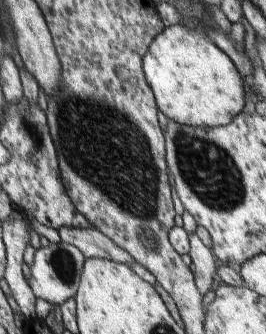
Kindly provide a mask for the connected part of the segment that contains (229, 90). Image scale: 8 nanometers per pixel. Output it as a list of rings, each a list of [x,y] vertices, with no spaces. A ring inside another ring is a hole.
[[[182,24],[166,27],[155,38],[143,58],[143,71],[160,112],[164,113],[166,120],[182,126],[226,126],[244,107],[246,89],[242,91],[239,71],[234,63],[202,33],[188,30]]]

